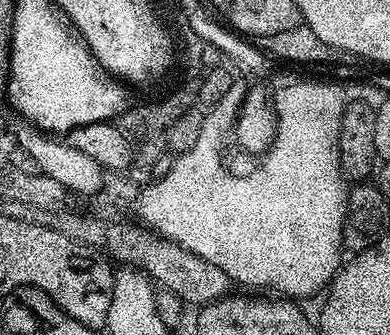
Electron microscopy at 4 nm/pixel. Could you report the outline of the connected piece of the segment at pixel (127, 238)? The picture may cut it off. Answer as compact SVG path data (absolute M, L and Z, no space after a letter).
M115 227L115 251L110 259L115 262L123 260L119 262L146 272L156 285L162 288L163 284L165 291L172 292L177 299L184 300L187 304L195 304L194 306L222 300L233 288L233 281L229 274L225 274L225 270L221 270L221 266L205 262L205 258L185 250L185 246L160 243L159 240L154 240L146 233L133 230L131 227Z

